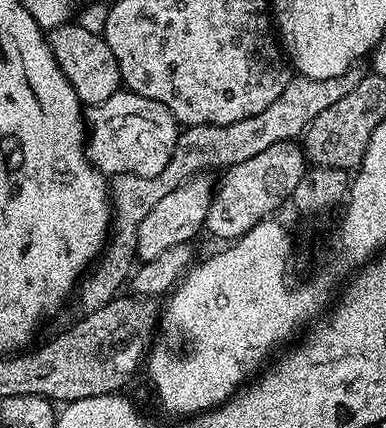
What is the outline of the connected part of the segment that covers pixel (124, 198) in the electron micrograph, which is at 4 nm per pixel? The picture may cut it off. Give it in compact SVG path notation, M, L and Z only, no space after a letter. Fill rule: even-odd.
M353 67L334 79L322 79L321 81L311 81L310 78L299 75L293 76L286 83L286 91L282 91L282 95L278 95L278 99L274 99L274 103L270 103L270 107L266 107L266 111L258 111L258 115L250 115L250 119L242 119L238 123L230 123L229 125L189 125L181 128L176 138L174 151L170 155L170 163L166 163L166 167L162 167L162 171L158 171L158 175L143 177L142 175L130 175L129 173L111 174L112 224L110 226L110 236L105 244L104 252L91 266L87 276L79 282L78 297L80 293L81 310L91 311L102 307L106 303L115 301L118 294L123 290L120 288L123 285L125 288L126 282L131 278L134 266L138 261L136 255L138 227L142 223L142 219L146 219L146 215L150 214L156 203L161 202L166 195L169 195L175 188L178 188L184 181L188 181L196 174L203 174L205 171L212 169L223 171L229 165L246 163L246 159L254 159L254 155L266 151L266 147L274 147L274 143L296 141L308 130L310 123L314 123L314 119L318 119L318 115L322 115L322 111L326 111L326 107L331 107L332 104L338 103L338 99L343 99L349 91L354 91L354 87L358 87L358 83L365 75L365 70L360 70L360 67Z

